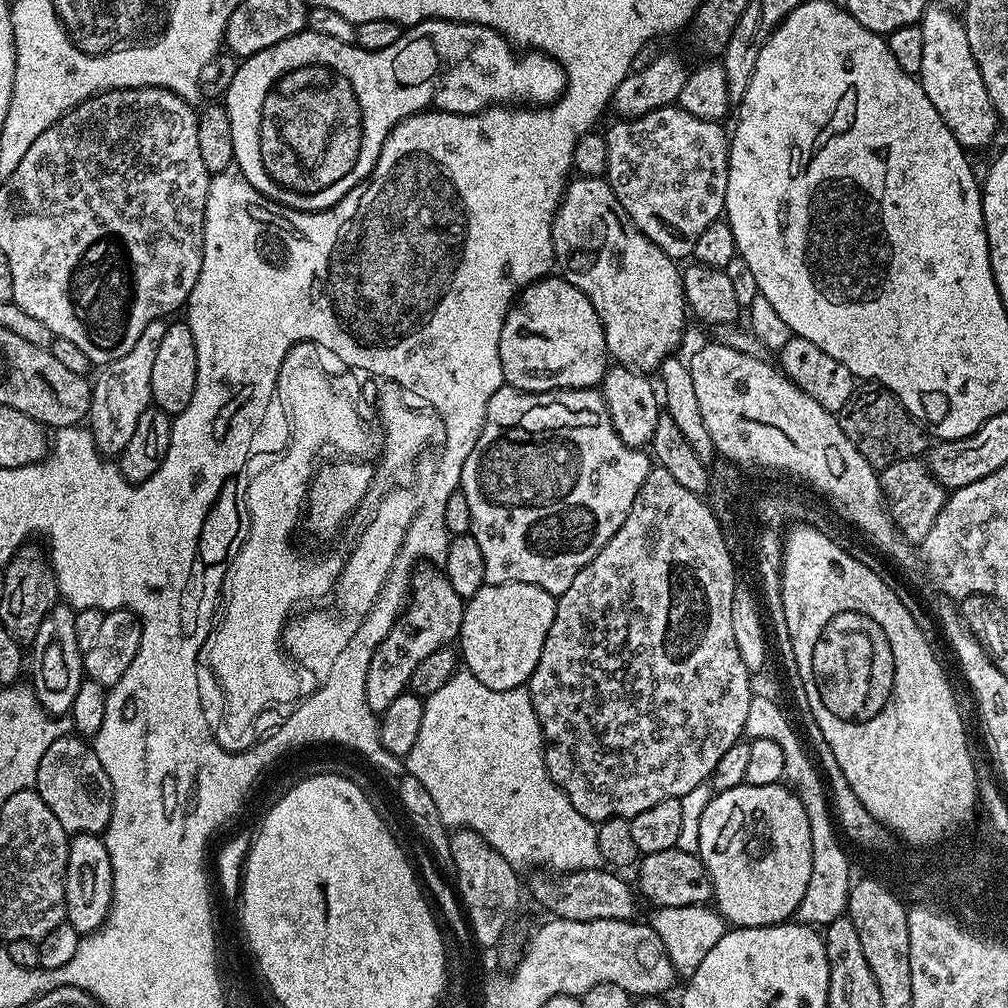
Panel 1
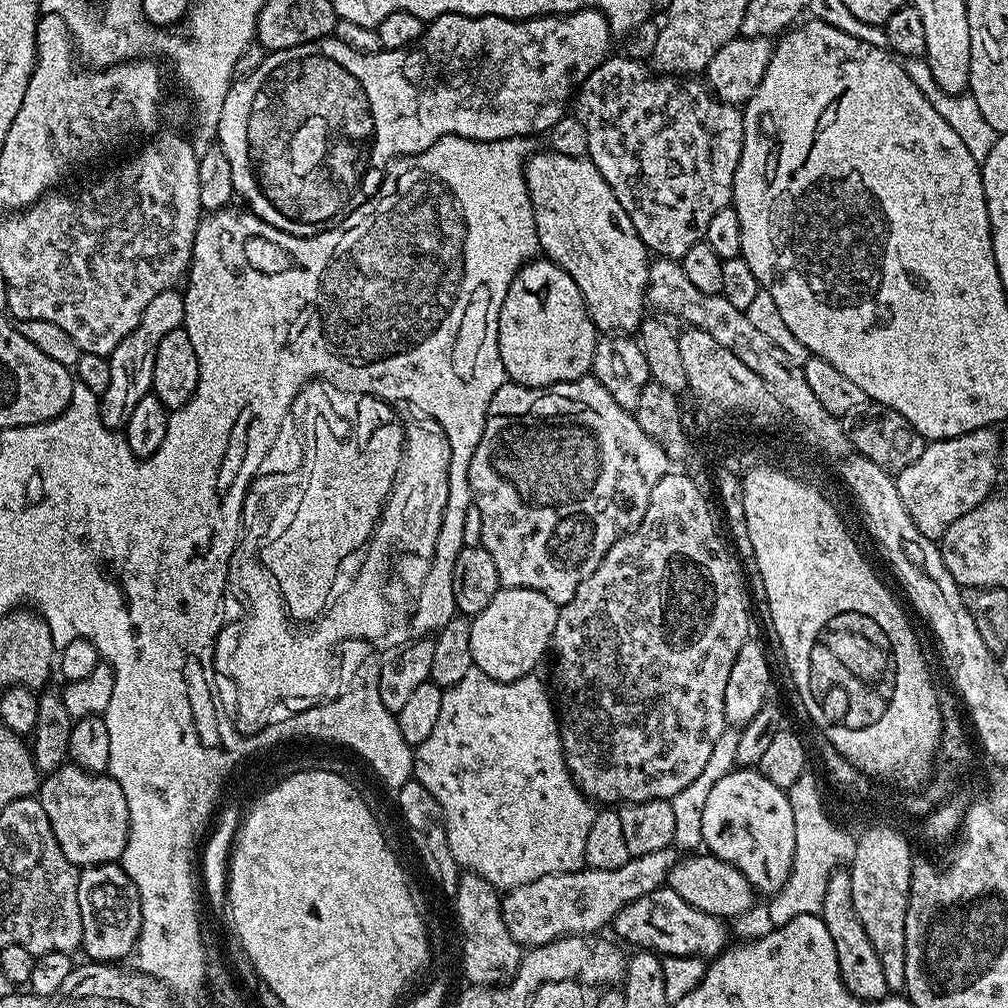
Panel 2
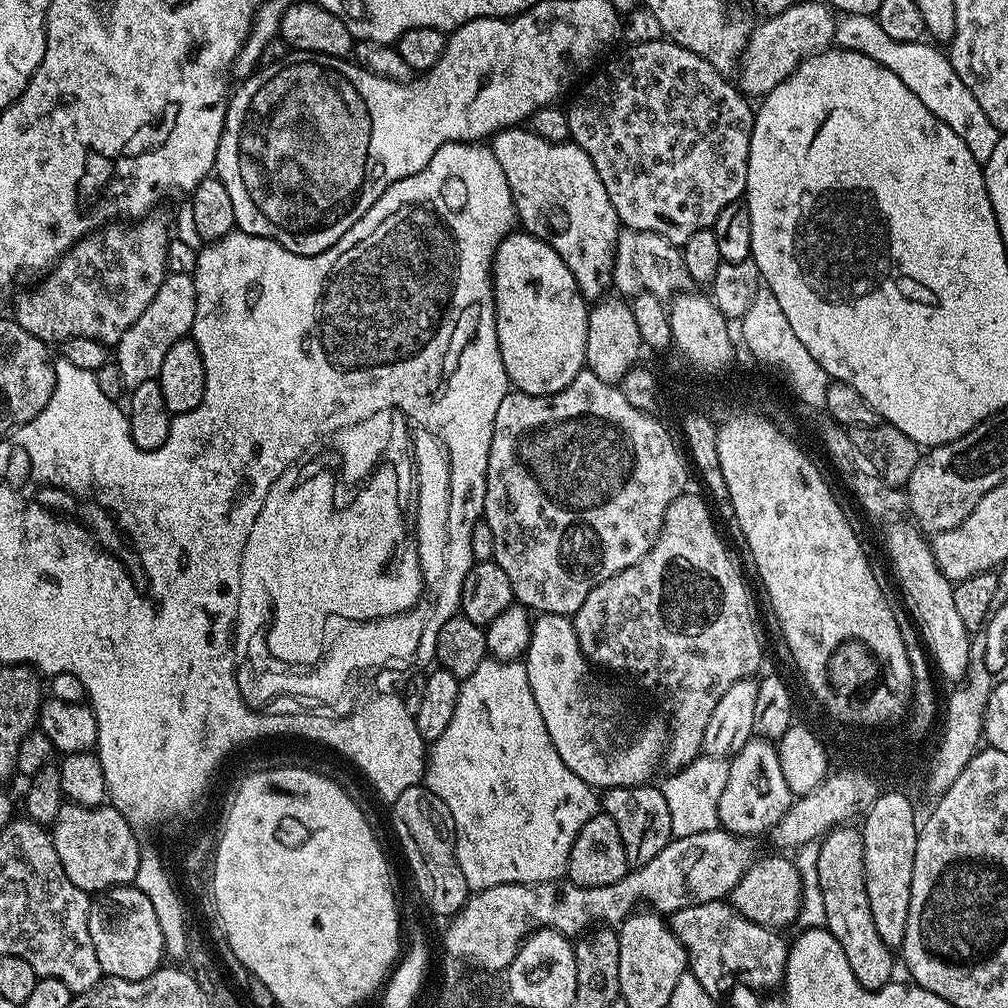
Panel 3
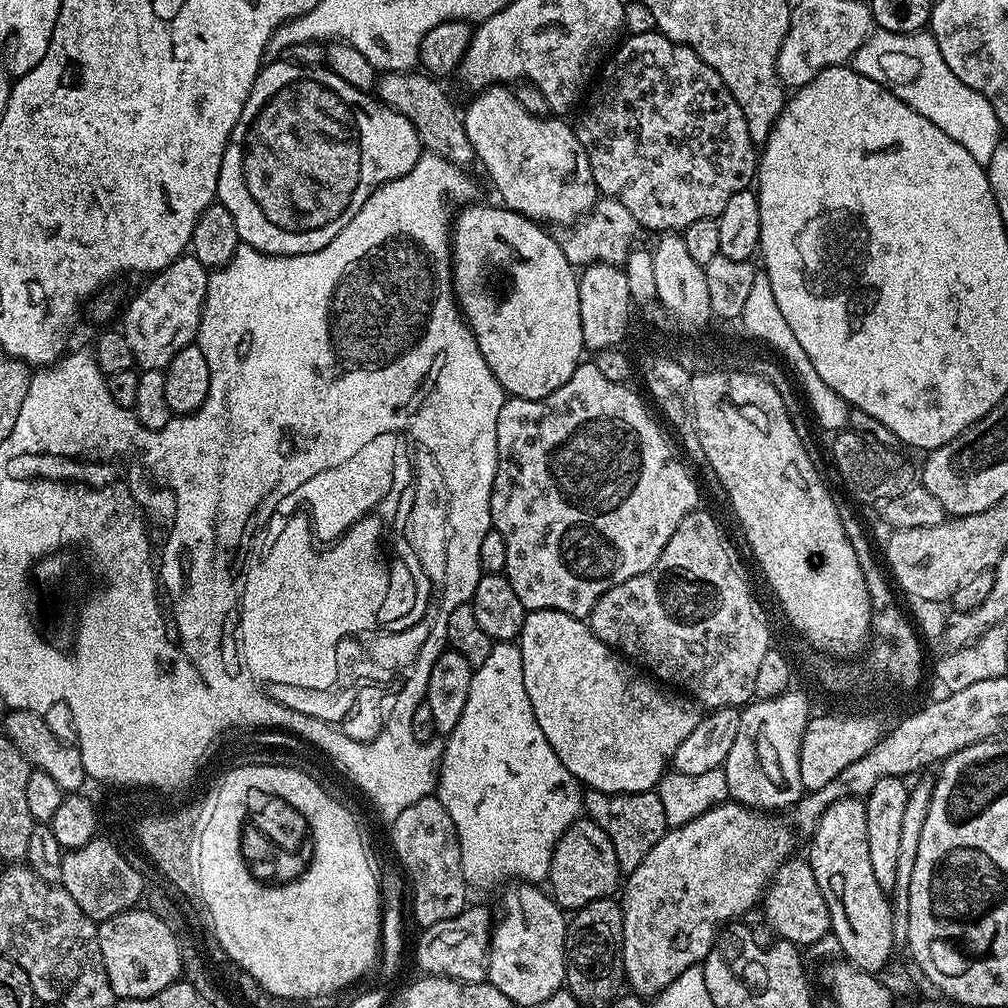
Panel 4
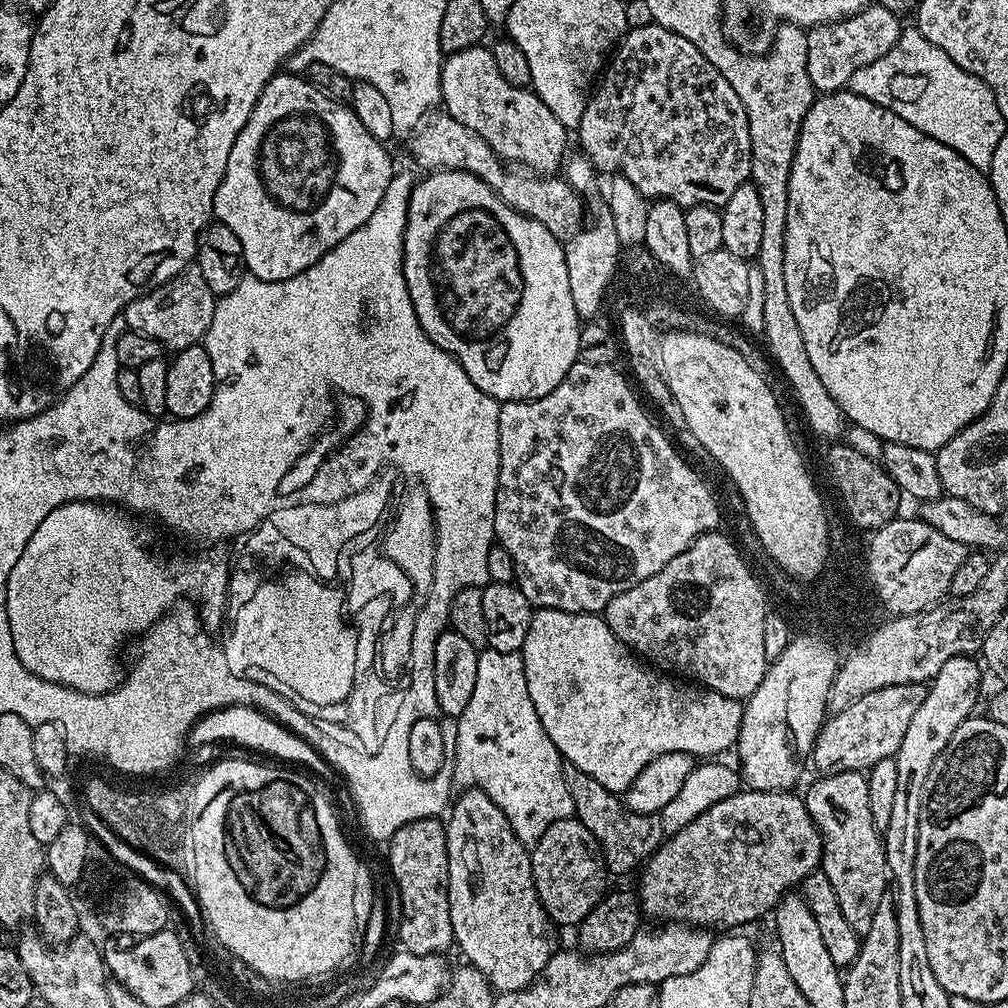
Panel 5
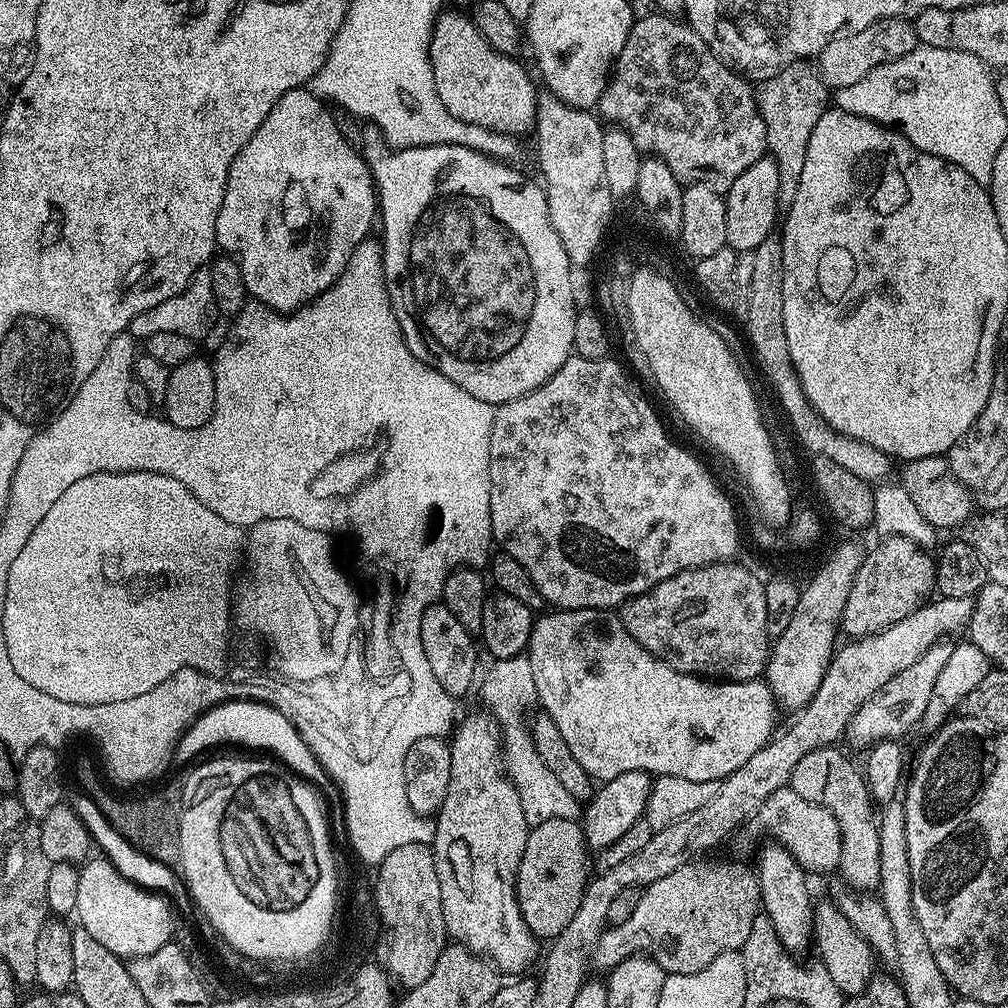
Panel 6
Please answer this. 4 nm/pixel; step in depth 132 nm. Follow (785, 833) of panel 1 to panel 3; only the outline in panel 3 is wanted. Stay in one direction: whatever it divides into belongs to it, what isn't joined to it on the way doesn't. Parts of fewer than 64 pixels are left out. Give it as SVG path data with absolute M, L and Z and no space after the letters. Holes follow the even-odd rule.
M753 738L746 742L746 746L742 746L742 750L731 757L728 765L728 777L726 778L726 790L722 790L722 802L718 802L718 818L720 819L720 828L728 832L732 832L736 836L759 838L758 836L771 833L775 825L786 814L787 810L793 804L794 797L790 786L786 786L786 778L782 775L782 766L778 766L778 754L776 753L776 745L773 741L763 738Z

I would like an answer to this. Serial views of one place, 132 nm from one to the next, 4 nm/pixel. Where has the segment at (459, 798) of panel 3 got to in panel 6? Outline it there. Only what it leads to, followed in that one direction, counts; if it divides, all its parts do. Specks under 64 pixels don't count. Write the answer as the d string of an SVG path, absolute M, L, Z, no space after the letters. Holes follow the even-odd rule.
M527 655L497 660L489 665L488 673L485 676L483 673L479 681L478 692L480 688L480 696L489 708L487 711L502 733L502 763L508 779L516 788L526 822L531 826L546 822L550 818L577 819L582 812L581 801L573 798L562 786L562 782L558 782L558 778L550 774L550 766L543 764L534 746L526 716L524 720L524 711L536 700L534 674L530 671Z

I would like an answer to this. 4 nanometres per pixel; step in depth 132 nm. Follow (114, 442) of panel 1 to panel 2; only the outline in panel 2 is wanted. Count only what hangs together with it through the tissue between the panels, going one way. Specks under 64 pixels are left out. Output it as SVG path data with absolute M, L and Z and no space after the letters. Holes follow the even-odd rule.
M175 287L167 288L158 294L146 306L138 326L126 338L122 338L120 345L108 357L110 362L110 386L106 386L103 396L99 397L100 417L108 428L123 429L130 414L142 402L144 396L152 392L154 378L154 358L158 358L158 345L170 330L181 327L184 322L184 294ZM177 291L177 292L176 292Z

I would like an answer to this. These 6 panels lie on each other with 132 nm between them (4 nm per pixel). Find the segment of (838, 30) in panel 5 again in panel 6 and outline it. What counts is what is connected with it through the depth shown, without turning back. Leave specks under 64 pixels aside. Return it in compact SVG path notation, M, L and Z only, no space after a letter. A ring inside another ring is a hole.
M911 19L874 21L865 29L857 32L845 31L833 38L820 51L818 57L820 78L832 90L842 86L851 86L853 82L859 82L865 74L870 74L870 70L874 70L874 66L882 66L885 62L894 62L894 58L902 58L902 54L908 54L917 46L916 30Z

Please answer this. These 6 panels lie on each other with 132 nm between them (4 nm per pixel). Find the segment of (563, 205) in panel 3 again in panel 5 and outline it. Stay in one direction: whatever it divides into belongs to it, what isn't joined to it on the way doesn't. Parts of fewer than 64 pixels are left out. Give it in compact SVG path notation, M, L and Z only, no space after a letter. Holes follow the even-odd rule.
M477 46L461 52L453 52L441 63L440 74L440 94L442 104L447 115L453 116L458 122L462 122L474 134L478 134L485 140L497 156L505 162L516 162L521 160L525 169L536 174L552 174L565 163L568 148L569 129L554 118L550 106L542 102L542 98L537 96L531 87L519 88L510 86L506 78L502 78L502 73L498 71L498 62L494 62L491 51L487 47Z

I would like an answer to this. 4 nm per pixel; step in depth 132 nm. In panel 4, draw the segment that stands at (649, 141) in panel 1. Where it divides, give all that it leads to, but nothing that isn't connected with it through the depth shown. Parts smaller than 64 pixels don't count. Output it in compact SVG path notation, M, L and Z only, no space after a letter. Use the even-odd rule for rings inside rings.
M659 30L637 36L629 35L611 53L610 59L603 65L595 84L587 93L586 99L579 109L580 117L574 120L576 137L586 150L586 158L590 162L592 171L592 181L596 183L597 189L605 197L612 197L626 206L641 229L649 228L650 231L656 232L655 234L680 234L683 233L686 226L690 226L690 222L698 222L702 218L719 218L722 210L726 210L726 202L730 202L730 198L734 198L734 194L745 191L757 179L758 148L750 138L750 130L746 130L746 118L742 114L738 102L734 102L730 90L726 90L720 75L706 62L702 62L700 55L692 48L687 48L684 44L676 44Z

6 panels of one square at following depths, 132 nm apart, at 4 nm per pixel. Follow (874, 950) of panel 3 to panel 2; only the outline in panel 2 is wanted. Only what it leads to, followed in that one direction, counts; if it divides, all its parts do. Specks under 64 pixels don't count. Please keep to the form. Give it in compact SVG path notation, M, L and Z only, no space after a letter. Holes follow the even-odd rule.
M847 870L833 873L819 916L826 922L830 938L834 938L834 954L838 954L838 970L846 990L859 1000L883 1000L889 991L886 977L882 975L882 962L878 962L878 954L874 954L874 946L870 946L866 930L862 930L862 918L858 918L858 910L854 910L854 894L850 894L850 874Z

